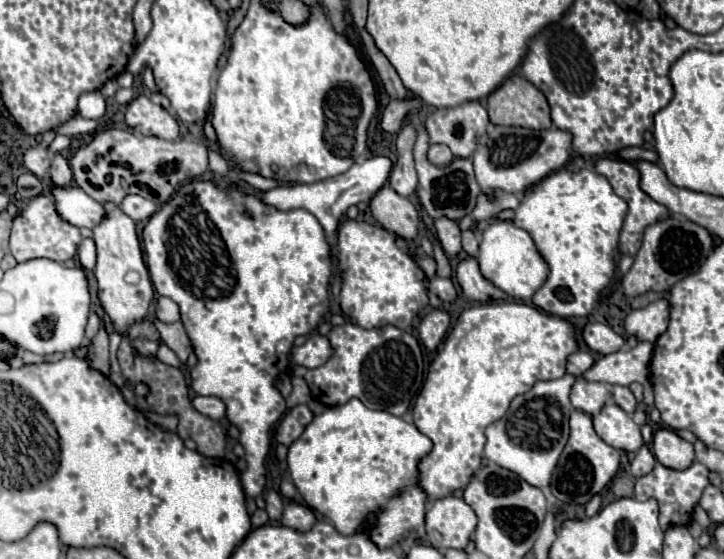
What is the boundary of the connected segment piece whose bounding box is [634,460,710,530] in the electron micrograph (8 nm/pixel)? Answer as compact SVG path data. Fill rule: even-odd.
M698 460L692 462L692 466L688 466L686 470L674 470L674 468L666 468L664 464L656 464L654 470L642 478L638 478L636 482L636 500L648 500L648 498L656 498L660 504L660 524L666 530L668 526L688 526L690 518L692 518L692 510L698 504L702 490L708 486L708 468L704 464L700 464Z

